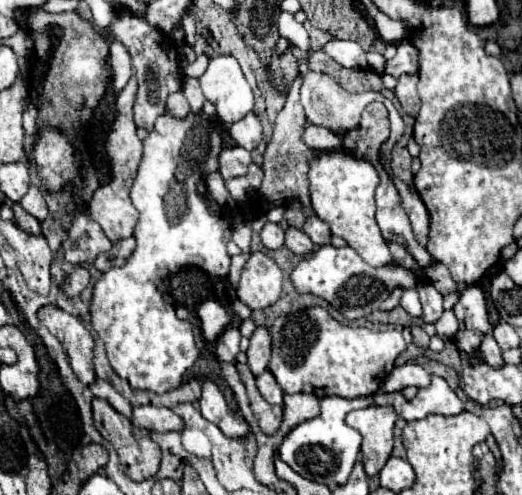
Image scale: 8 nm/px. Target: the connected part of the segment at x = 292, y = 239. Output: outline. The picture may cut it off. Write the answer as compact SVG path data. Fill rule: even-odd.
M290 228L286 232L286 246L294 252L294 254L300 254L300 256L306 256L306 254L312 254L316 250L314 242L302 232L302 230L296 230L296 228Z

